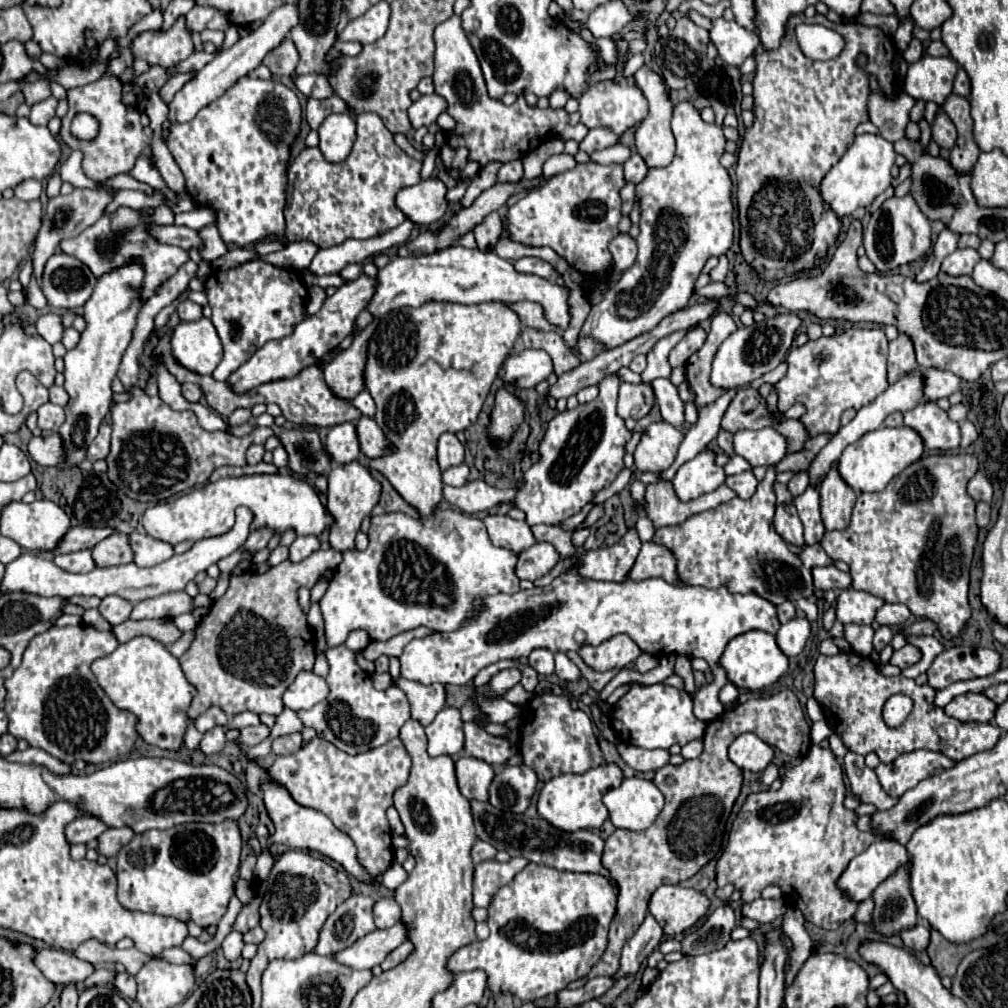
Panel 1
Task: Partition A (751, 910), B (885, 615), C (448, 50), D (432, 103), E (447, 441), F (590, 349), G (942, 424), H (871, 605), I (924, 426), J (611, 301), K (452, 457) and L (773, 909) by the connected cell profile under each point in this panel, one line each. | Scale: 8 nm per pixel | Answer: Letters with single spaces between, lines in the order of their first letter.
A L
B
C
D
E K
F
G I
H
J

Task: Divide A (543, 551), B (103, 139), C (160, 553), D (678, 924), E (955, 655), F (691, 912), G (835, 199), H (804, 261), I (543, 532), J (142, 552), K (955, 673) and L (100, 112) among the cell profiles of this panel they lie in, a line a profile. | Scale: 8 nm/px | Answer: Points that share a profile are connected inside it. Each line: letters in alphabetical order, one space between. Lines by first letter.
A
B L
C J
D F
E K
G
H
I

